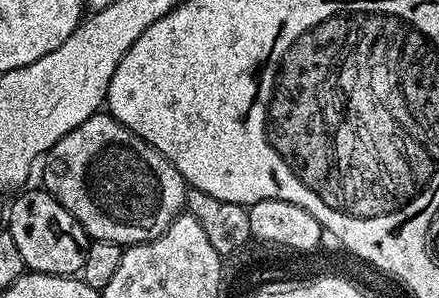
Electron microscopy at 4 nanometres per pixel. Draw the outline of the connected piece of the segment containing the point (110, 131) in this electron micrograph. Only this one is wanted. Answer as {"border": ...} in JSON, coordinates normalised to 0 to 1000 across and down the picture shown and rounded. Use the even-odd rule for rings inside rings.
{"border":[[[226,372],[207,399],[180,413],[180,426],[171,426],[171,440],[144,453],[144,466],[134,466],[134,480],[125,480],[125,493],[116,493],[112,510],[103,517],[98,530],[100,554],[103,570],[93,581],[96,611],[91,607],[91,617],[98,624],[103,644],[116,651],[134,681],[144,681],[144,695],[153,695],[153,708],[162,708],[162,721],[171,721],[171,735],[180,735],[180,748],[198,792],[216,809],[251,809],[278,829],[323,822],[330,809],[349,809],[358,795],[367,795],[371,775],[380,775],[380,762],[390,762],[394,738],[412,725],[421,701],[426,624],[401,560],[371,517],[353,507],[353,493],[344,493],[326,466],[317,466],[317,453],[308,453],[289,426],[280,426],[271,409],[260,406],[255,389],[239,372]]]}

